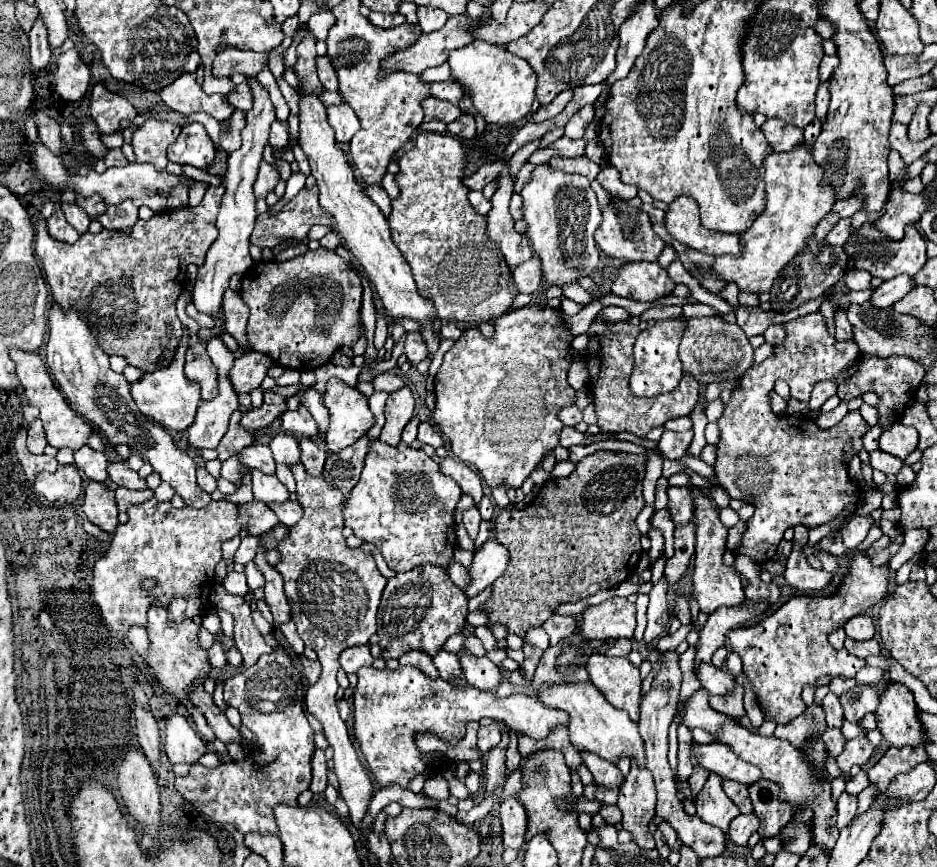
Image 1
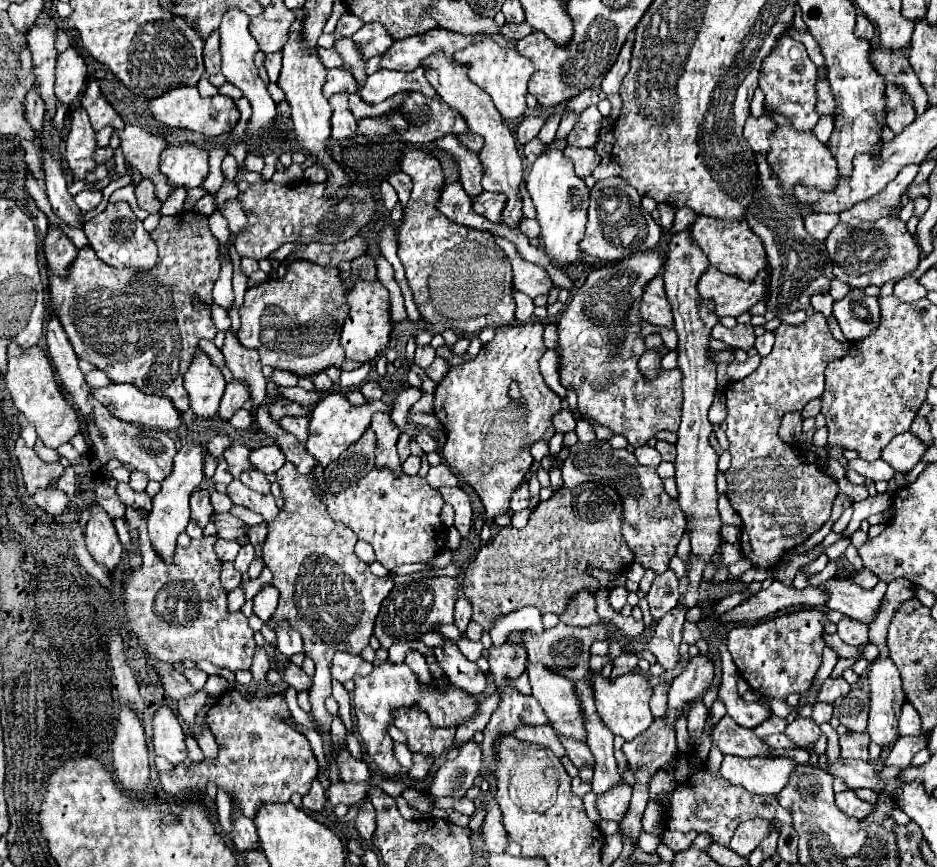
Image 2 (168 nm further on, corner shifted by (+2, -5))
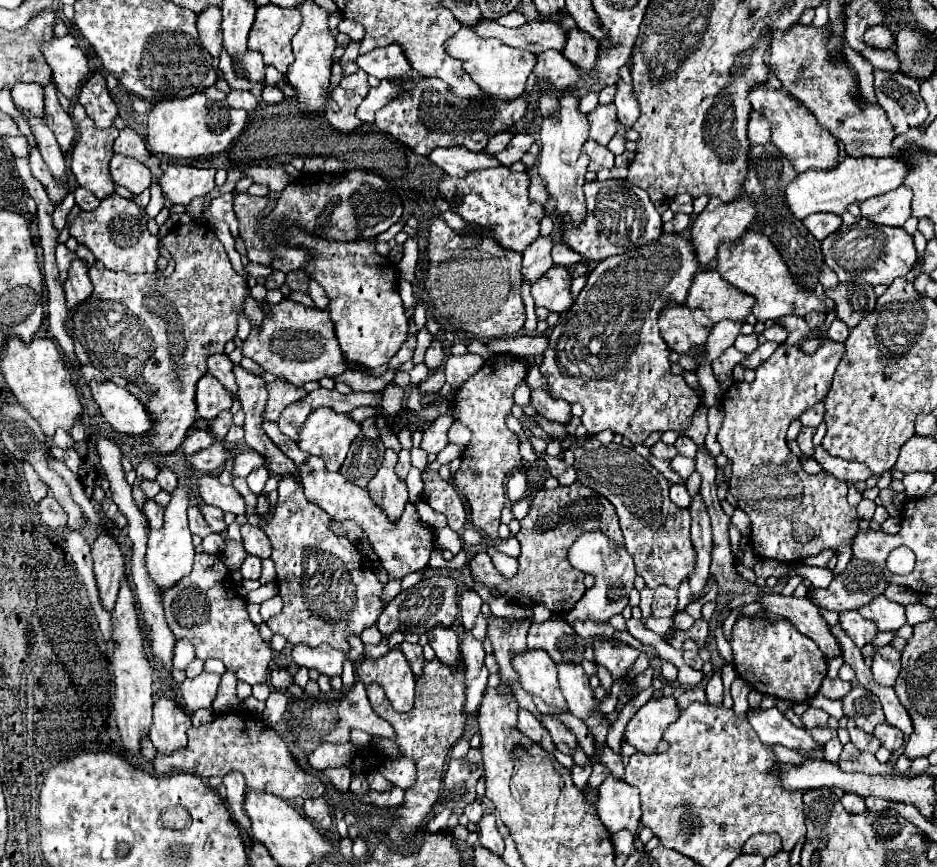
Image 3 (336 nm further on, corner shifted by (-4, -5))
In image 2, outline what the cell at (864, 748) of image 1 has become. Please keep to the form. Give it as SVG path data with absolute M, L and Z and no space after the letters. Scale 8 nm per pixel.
M849 732L847 736L839 738L841 744L841 758L857 758L857 760L869 760L869 752L867 752L867 744L869 744L869 736L867 732Z

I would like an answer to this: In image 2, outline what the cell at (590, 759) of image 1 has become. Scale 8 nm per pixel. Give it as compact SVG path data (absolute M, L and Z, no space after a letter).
M561 738L569 760L581 770L581 768L593 768L593 754L589 752L589 746L585 742L577 742L577 740L569 740L569 738Z

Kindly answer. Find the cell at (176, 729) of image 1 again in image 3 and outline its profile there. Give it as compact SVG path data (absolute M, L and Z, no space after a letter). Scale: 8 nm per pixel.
M161 696L153 704L153 722L149 728L149 738L157 752L171 754L175 750L183 750L187 744L187 728L191 726L191 718L183 712L173 700Z

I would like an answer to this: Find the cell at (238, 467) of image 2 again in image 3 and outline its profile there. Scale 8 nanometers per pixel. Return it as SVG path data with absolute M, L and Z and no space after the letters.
M215 440L209 448L193 456L187 456L185 462L203 474L211 474L211 472L217 472L225 464L227 458L229 458L229 450L223 446L223 442Z

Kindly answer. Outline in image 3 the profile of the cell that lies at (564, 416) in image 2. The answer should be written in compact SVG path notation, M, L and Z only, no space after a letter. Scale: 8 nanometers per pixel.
M531 390L531 406L549 422L567 424L571 420L571 406L563 400L551 398L545 390Z

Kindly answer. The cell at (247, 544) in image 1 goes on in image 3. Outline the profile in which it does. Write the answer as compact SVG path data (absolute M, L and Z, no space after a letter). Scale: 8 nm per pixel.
M247 556L247 560L241 566L241 576L251 578L251 580L259 580L259 576L261 576L261 560L257 556Z

